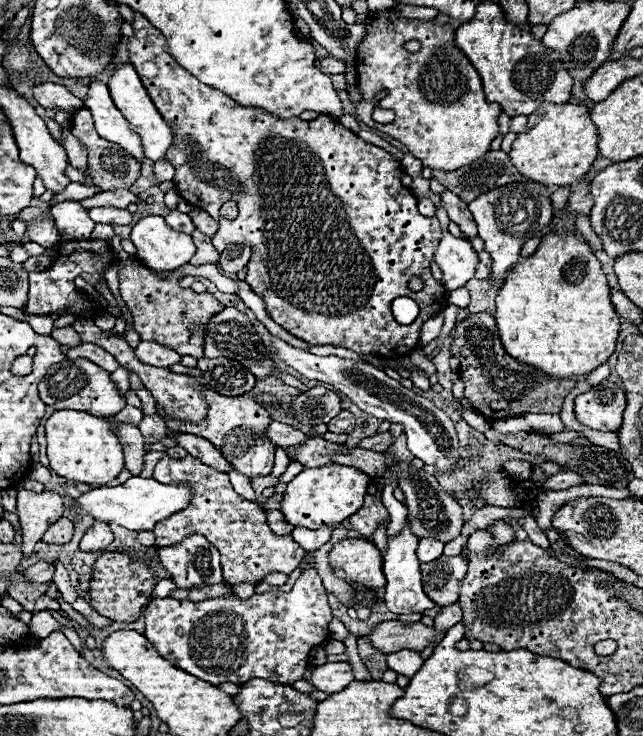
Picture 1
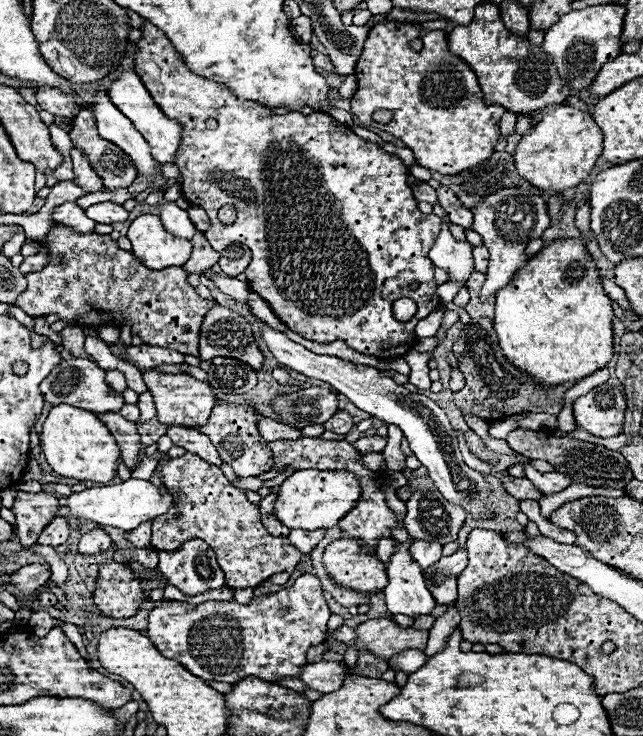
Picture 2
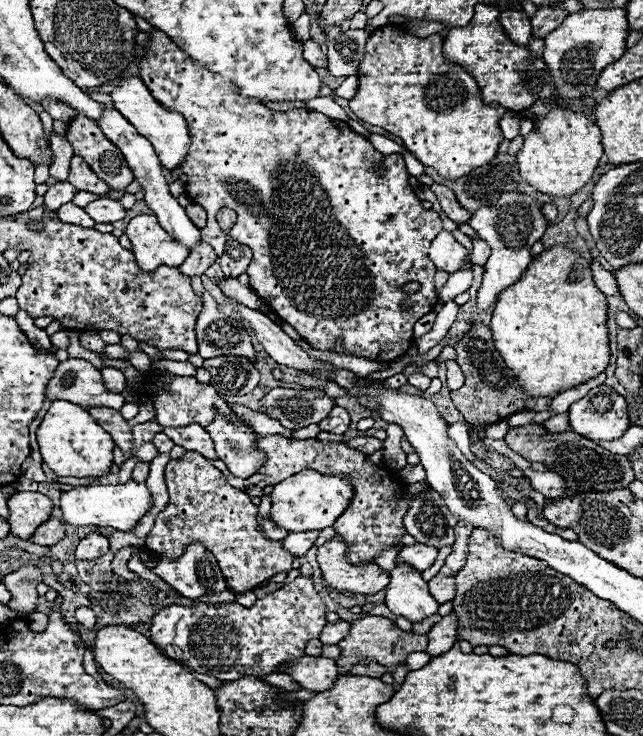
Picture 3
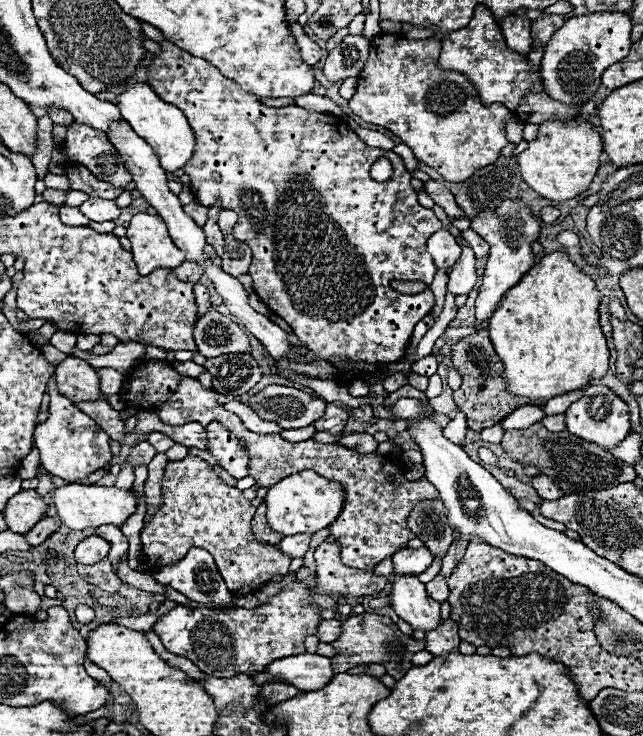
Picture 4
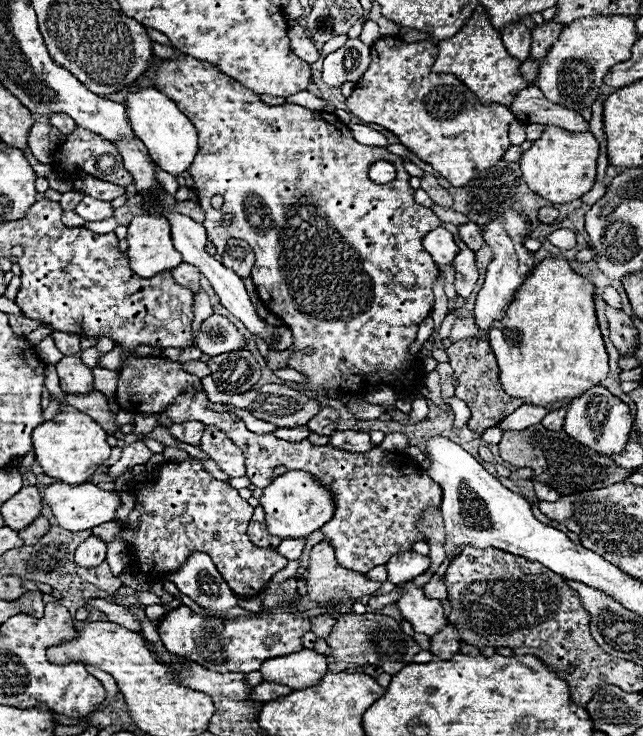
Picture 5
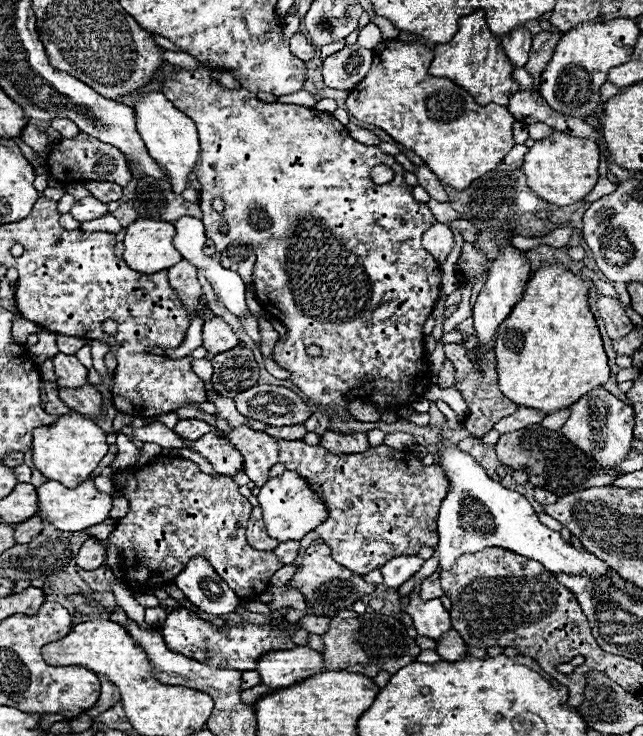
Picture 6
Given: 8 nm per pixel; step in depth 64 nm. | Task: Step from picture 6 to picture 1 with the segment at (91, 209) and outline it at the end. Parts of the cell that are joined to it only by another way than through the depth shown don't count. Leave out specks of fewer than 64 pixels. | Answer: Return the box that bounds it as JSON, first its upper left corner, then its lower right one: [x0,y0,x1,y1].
[90,208,132,226]

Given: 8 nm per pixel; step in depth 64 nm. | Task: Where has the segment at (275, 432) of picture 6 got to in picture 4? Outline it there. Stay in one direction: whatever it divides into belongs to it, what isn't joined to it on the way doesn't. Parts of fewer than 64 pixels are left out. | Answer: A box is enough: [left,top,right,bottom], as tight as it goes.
[282,426,316,442]

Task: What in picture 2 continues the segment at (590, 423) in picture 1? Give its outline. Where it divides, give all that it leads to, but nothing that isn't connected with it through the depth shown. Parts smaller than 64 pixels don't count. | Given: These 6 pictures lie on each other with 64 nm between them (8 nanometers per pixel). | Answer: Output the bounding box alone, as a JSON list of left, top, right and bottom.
[574,384,624,438]

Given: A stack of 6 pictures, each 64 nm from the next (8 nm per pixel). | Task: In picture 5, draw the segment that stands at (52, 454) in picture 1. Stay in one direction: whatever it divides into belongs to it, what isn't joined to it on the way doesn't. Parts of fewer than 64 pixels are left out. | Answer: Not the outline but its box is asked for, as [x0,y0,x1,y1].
[34,364,110,484]

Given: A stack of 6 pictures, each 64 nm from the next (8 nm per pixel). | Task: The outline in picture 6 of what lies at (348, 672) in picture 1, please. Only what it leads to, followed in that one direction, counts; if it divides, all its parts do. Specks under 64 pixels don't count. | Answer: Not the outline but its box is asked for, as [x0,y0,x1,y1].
[256,646,324,688]

